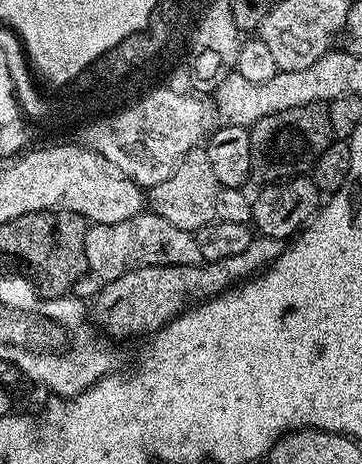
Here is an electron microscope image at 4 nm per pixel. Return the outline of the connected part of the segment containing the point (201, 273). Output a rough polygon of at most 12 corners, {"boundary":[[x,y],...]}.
{"boundary":[[282,242],[243,255],[141,265],[100,286],[92,320],[110,338],[148,334],[268,269]]}

